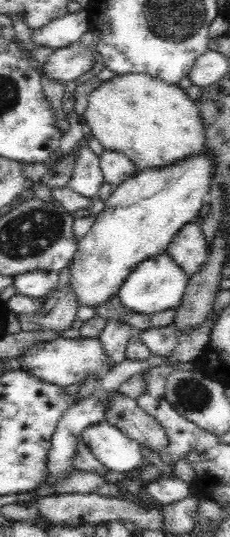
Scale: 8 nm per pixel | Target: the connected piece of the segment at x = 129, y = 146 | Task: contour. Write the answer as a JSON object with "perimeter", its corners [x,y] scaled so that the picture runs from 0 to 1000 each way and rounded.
{"perimeter":[[[630,136],[500,138],[426,156],[391,173],[387,196],[370,201],[361,227],[474,281],[526,285],[578,302],[596,317],[630,313],[713,313],[735,305],[783,304],[843,289],[900,279],[891,268],[887,231],[857,203],[852,190],[822,186],[809,168],[765,158],[726,158],[717,151]]]}

